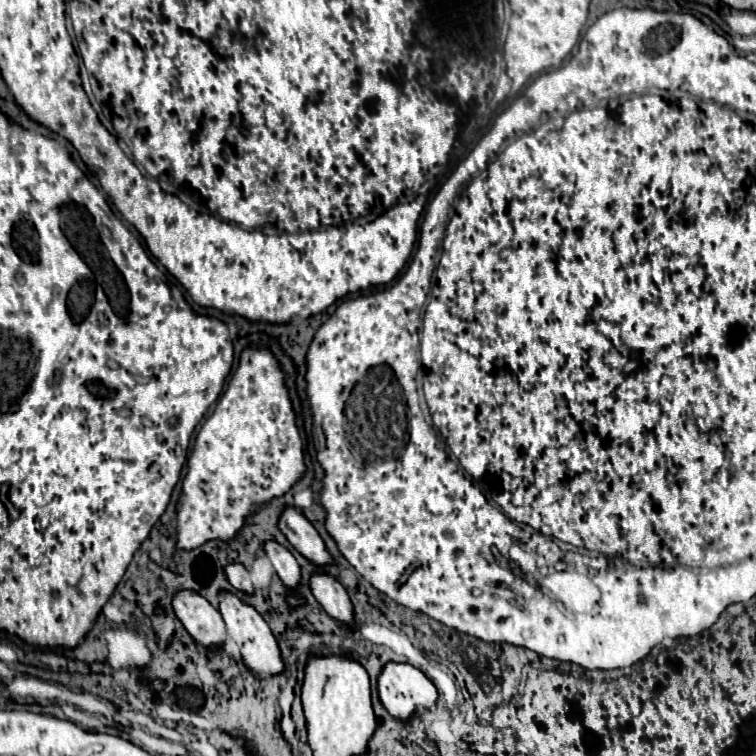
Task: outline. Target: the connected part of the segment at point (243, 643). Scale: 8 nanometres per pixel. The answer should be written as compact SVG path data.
M226 592L224 600L220 602L220 614L222 614L224 622L226 622L230 638L240 646L240 654L242 654L244 666L252 674L258 674L258 676L276 676L276 674L284 672L284 660L282 660L282 654L280 654L280 646L278 646L274 634L270 632L268 624L264 622L264 618L254 608L250 608L248 604L244 604L234 594Z

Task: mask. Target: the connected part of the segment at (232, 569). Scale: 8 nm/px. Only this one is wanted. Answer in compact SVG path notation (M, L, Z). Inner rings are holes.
M228 564L226 566L226 576L230 580L230 584L244 592L244 594L252 594L254 592L254 586L250 582L250 576L248 576L248 570L242 566L242 564Z

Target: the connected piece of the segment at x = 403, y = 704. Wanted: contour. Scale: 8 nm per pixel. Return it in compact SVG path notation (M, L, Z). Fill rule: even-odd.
M396 662L384 666L378 678L378 692L384 708L400 722L410 722L414 714L434 708L438 700L438 690L422 670Z

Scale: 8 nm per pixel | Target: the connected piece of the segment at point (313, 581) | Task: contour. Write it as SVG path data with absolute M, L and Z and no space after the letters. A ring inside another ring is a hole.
M316 572L310 578L310 586L314 598L320 602L328 616L344 626L354 626L354 608L340 582L336 582L330 574Z

